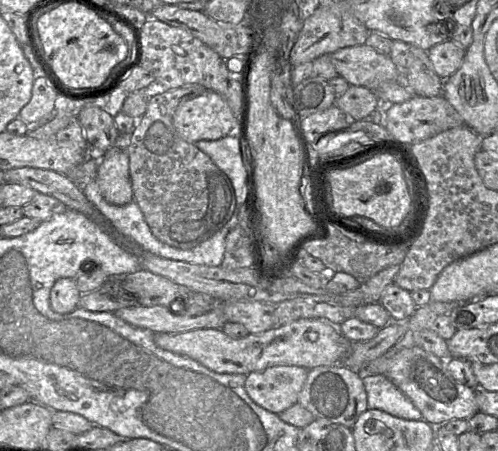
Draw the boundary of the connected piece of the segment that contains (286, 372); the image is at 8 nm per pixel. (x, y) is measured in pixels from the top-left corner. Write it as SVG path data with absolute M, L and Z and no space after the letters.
M272 366L246 376L245 390L262 408L279 414L298 403L308 370L299 366Z

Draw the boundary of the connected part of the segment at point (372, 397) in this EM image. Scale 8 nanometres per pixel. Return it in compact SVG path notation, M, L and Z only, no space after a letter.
M362 375L369 409L379 409L405 420L424 420L422 413L385 375Z

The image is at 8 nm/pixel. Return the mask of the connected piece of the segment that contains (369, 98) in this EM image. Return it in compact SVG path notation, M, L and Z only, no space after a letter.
M350 85L336 98L335 105L351 120L364 120L373 116L382 106L376 93L363 86Z

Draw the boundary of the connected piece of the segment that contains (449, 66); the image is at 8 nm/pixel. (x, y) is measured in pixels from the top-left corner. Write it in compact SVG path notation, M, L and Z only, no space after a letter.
M447 40L431 47L427 53L436 74L446 80L461 66L465 50L454 41Z

